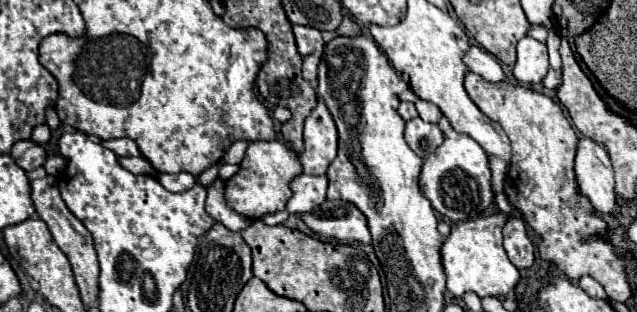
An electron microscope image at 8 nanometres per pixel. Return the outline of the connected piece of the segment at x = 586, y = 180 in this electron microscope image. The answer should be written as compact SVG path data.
M581 137L575 157L575 173L579 191L591 199L593 209L601 215L611 215L617 199L614 192L615 171L607 149L589 137Z

